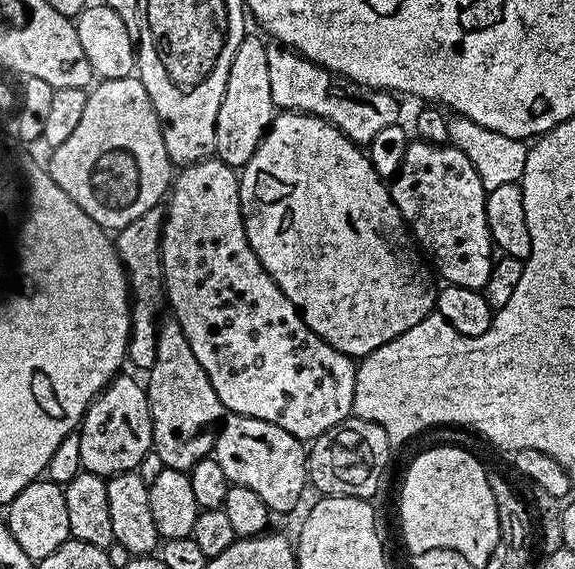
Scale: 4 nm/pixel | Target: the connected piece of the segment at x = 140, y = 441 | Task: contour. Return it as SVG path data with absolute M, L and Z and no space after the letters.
M122 373L90 404L76 432L80 437L80 461L83 471L103 477L137 471L154 445L152 413L145 386Z

